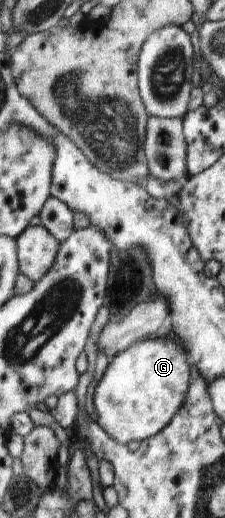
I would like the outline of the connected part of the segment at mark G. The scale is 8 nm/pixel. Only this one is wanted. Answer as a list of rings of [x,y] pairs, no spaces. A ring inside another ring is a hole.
[[[146,338],[134,341],[126,350],[109,360],[106,371],[97,382],[92,402],[96,410],[97,423],[110,438],[121,445],[127,445],[132,440],[142,442],[157,435],[183,405],[191,374],[192,363],[188,350],[184,350],[178,340]]]

